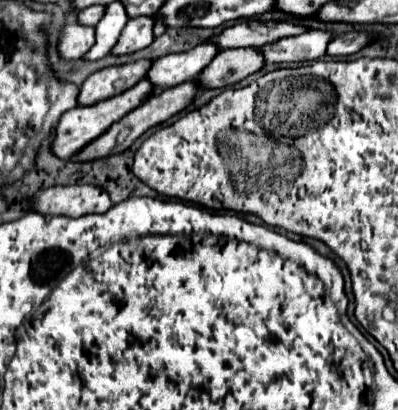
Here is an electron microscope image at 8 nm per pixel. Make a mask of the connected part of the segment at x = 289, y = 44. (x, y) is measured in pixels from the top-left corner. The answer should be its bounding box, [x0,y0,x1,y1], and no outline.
[259,30,335,64]

